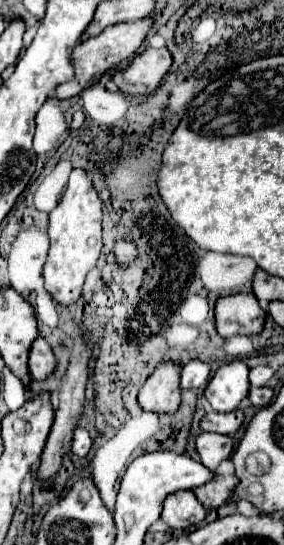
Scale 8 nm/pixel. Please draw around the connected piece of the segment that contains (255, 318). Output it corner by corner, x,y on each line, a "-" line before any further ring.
237,292
221,296
215,302
215,324
223,338
229,336
253,336
261,332
265,322
265,312
257,304
251,292

